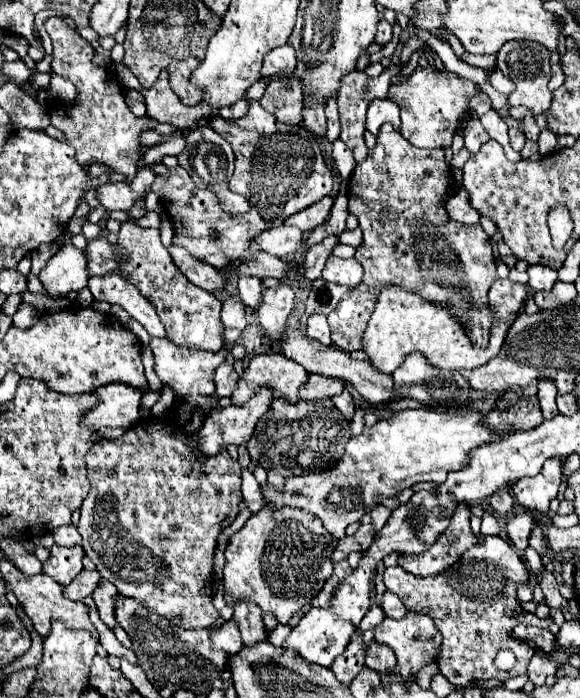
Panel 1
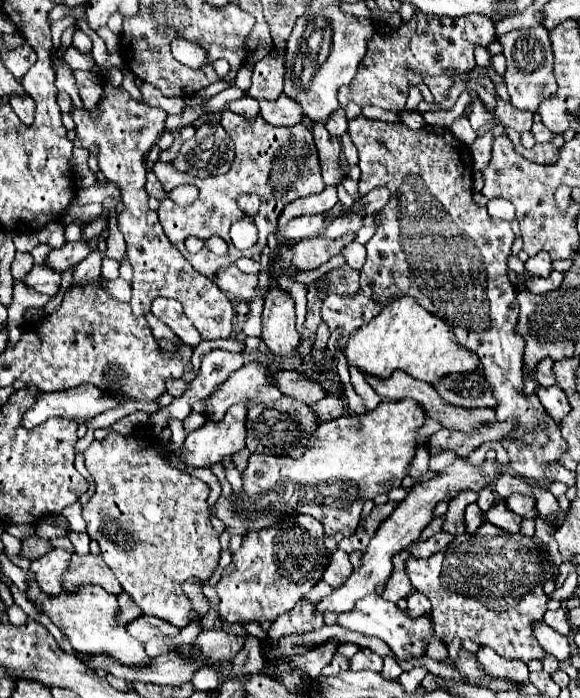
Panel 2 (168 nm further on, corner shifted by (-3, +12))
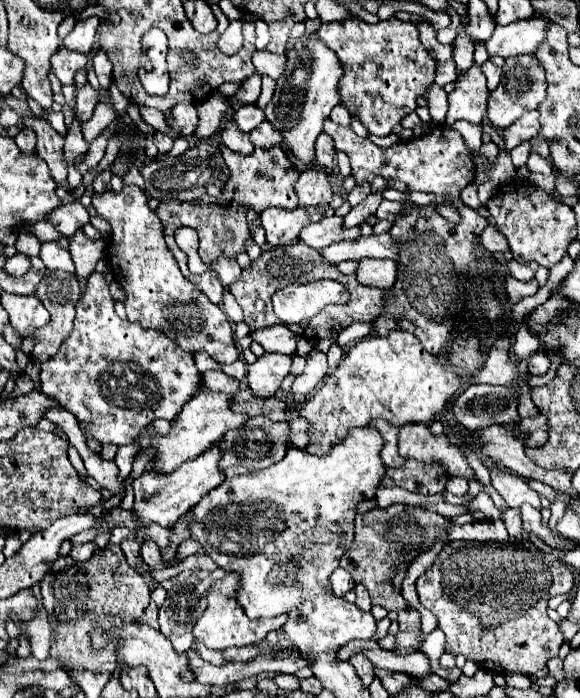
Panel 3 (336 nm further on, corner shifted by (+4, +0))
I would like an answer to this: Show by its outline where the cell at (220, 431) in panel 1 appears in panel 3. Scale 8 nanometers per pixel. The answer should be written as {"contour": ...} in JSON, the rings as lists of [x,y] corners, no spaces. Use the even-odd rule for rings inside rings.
{"contour":[[[213,446],[211,450],[203,452],[197,460],[185,462],[169,474],[143,472],[141,478],[133,480],[133,490],[135,490],[133,512],[137,520],[141,520],[141,524],[159,524],[163,528],[173,528],[175,522],[203,498],[203,494],[207,494],[209,490],[217,488],[223,482],[225,476],[219,470],[219,460],[221,460],[221,452],[217,446]],[[143,494],[147,498],[143,498]]]}

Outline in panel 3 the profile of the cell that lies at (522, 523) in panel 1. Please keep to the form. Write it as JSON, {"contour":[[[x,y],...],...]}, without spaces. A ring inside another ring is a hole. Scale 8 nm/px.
{"contour":[[[391,504],[389,508],[373,508],[365,514],[355,516],[355,540],[353,546],[347,550],[345,558],[351,564],[341,564],[357,584],[363,584],[369,590],[369,596],[373,604],[383,606],[385,610],[393,610],[399,614],[399,634],[395,636],[395,654],[411,654],[419,650],[423,642],[423,630],[421,630],[421,614],[407,604],[407,600],[401,596],[401,590],[395,590],[393,580],[395,576],[407,568],[407,562],[413,562],[419,554],[433,548],[433,544],[443,536],[447,536],[447,542],[453,540],[499,540],[505,542],[509,538],[503,520],[483,520],[483,522],[471,522],[471,524],[449,524],[447,518],[429,512],[421,506],[409,506],[409,504]]]}

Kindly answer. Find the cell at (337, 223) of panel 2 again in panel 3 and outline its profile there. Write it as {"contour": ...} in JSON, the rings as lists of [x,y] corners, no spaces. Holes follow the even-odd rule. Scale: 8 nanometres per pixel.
{"contour":[[[383,190],[371,192],[361,204],[353,206],[351,212],[345,216],[345,226],[347,226],[347,228],[353,228],[355,224],[363,224],[365,218],[369,218],[371,214],[375,214],[375,210],[377,210],[379,204],[381,204],[381,194],[383,194]]]}

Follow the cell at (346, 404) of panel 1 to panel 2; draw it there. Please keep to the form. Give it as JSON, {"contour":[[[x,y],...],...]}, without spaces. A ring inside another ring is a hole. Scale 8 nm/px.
{"contour":[[[330,392],[326,398],[322,398],[320,402],[316,402],[314,410],[320,416],[320,420],[330,420],[330,418],[338,418],[338,416],[350,414],[348,406],[344,404],[344,400],[340,398],[338,392]]]}

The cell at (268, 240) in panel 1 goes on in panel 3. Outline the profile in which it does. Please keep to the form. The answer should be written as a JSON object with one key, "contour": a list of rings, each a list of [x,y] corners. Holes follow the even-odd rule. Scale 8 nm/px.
{"contour":[[[331,216],[325,220],[319,220],[315,224],[309,224],[301,230],[299,240],[305,242],[311,248],[327,248],[329,244],[341,242],[341,240],[357,240],[361,236],[361,228],[345,228],[343,218]]]}

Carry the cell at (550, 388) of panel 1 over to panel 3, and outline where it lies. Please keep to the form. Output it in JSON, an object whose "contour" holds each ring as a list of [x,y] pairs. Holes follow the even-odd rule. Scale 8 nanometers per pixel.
{"contour":[[[535,352],[531,358],[529,358],[529,372],[531,374],[535,374],[535,376],[541,376],[541,374],[545,374],[547,370],[549,370],[549,358],[547,358],[547,354],[545,352]]]}

